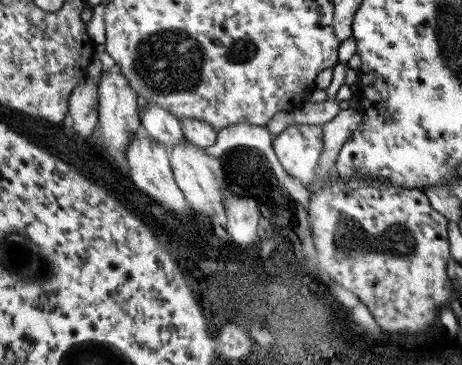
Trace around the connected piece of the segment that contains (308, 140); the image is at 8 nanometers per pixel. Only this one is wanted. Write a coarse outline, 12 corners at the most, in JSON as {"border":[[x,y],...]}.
{"border":[[292,124],[272,141],[283,169],[317,180],[322,126]]}

